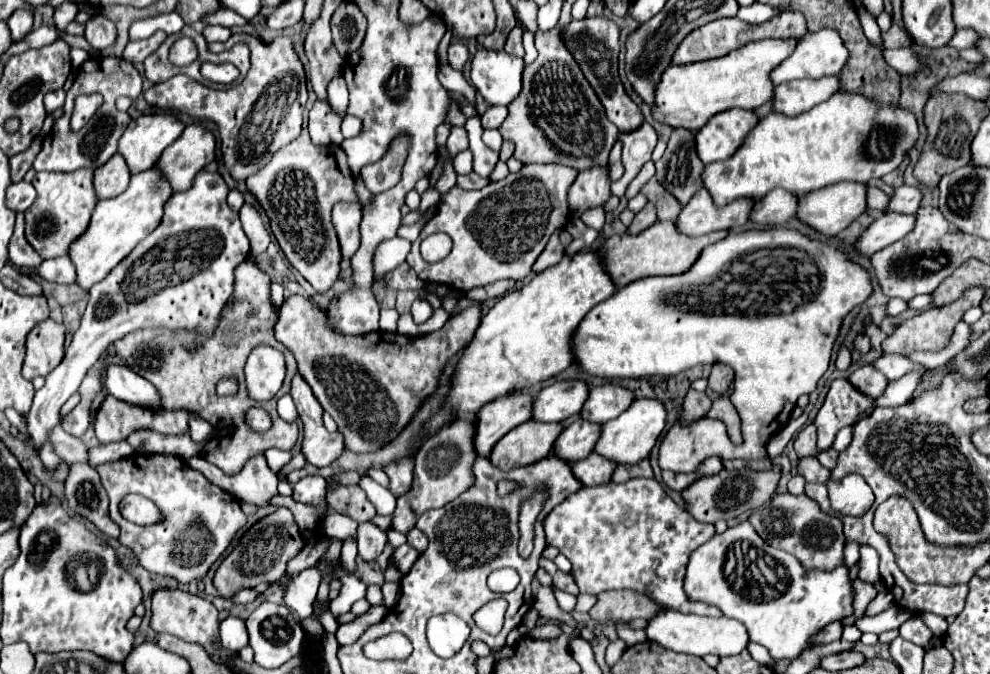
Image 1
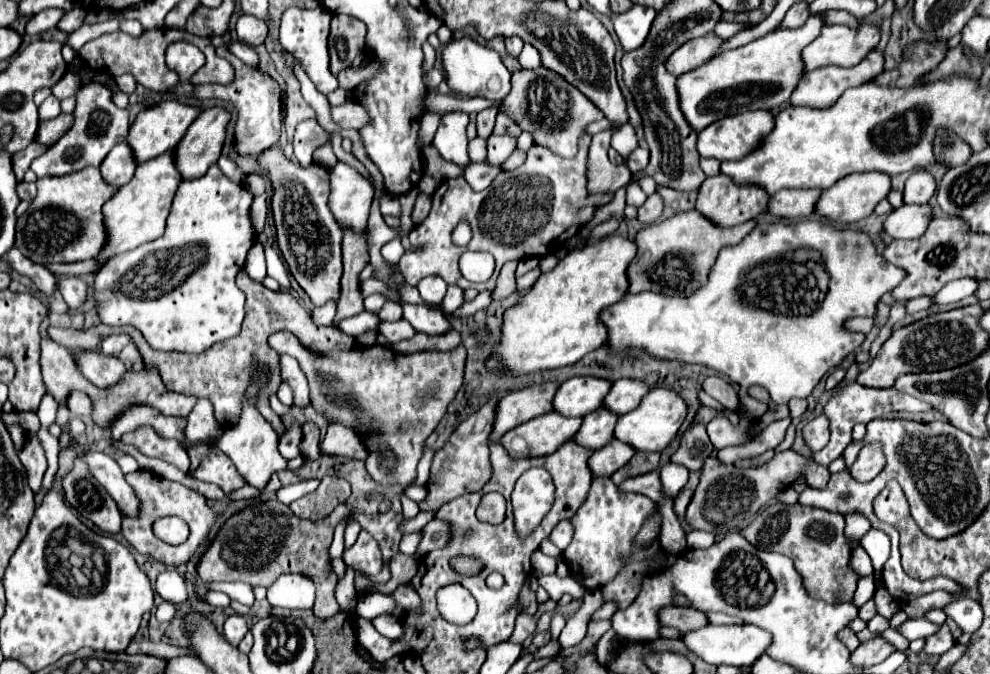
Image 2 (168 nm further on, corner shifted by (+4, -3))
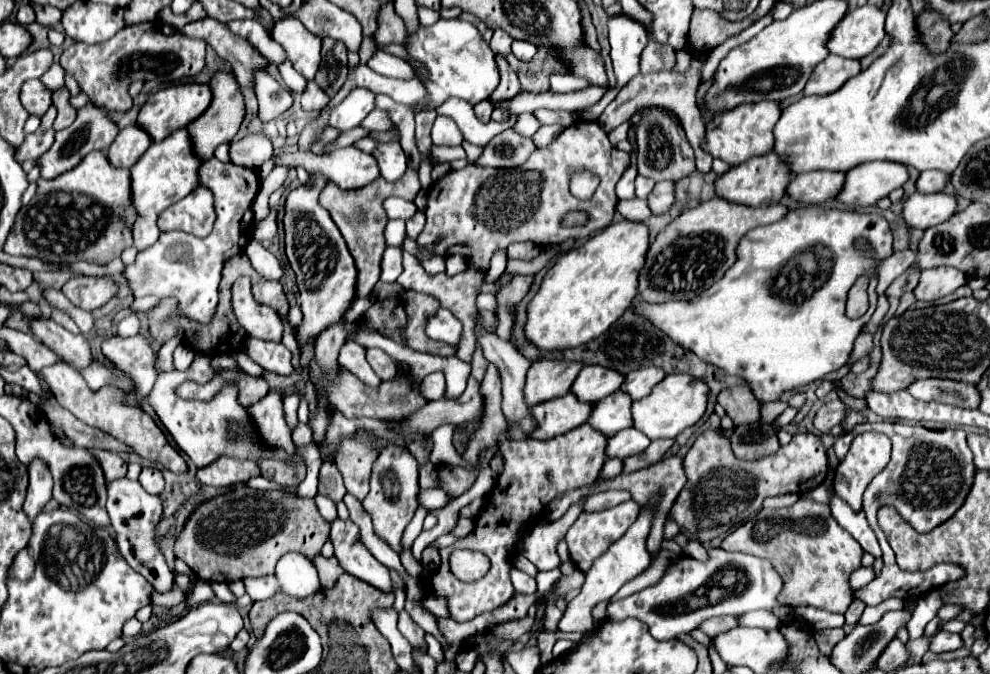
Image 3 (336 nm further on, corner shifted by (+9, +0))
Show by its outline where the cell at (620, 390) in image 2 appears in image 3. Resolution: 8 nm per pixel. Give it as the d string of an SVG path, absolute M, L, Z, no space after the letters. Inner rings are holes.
M641 368L641 370L633 370L627 374L621 390L625 390L627 394L631 394L633 400L645 398L647 394L651 394L653 386L659 384L667 374L663 374L661 368Z

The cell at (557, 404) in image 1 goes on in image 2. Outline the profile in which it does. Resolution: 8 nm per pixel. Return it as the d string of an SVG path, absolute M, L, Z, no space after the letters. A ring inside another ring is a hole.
M572 377L554 395L554 411L562 417L584 417L602 405L610 381L598 377Z

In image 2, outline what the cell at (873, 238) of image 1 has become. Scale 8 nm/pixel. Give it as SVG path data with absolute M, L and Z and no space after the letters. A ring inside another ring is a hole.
M902 205L888 215L884 221L884 231L892 239L916 239L926 231L930 219L928 205Z

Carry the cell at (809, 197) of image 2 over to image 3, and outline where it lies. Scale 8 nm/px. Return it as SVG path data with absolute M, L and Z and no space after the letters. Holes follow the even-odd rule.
M813 170L807 174L799 174L791 180L787 194L803 202L807 206L811 204L823 204L839 194L843 188L845 172L829 172L829 170Z

